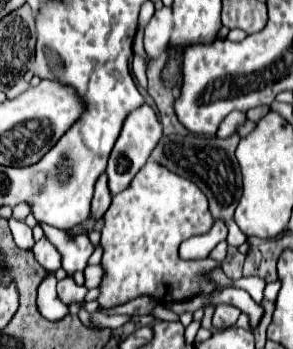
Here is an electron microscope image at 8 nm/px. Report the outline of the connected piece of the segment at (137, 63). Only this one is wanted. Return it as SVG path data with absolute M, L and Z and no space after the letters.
M134 52L131 67L132 74L136 78L138 85L147 90L148 87L148 79L146 76L147 65L145 61Z

